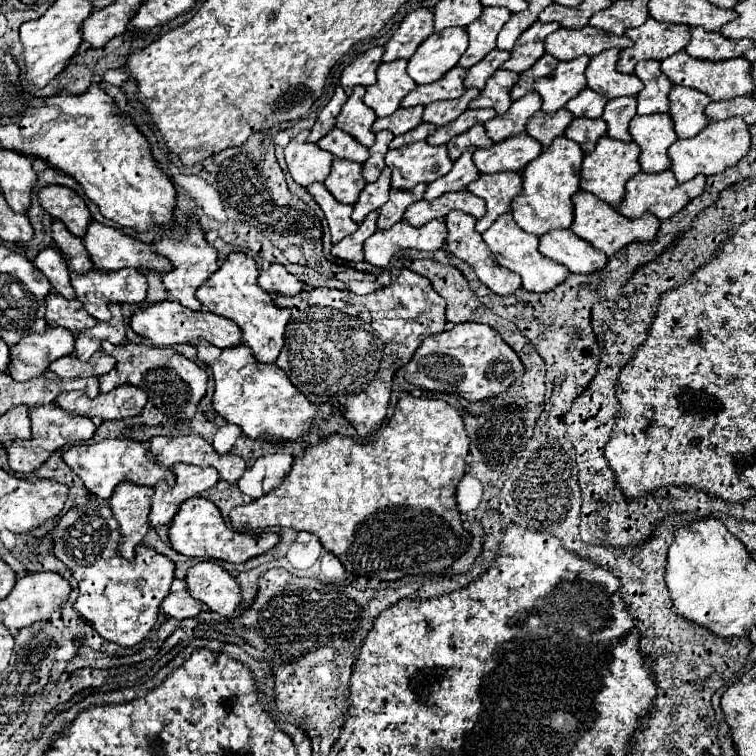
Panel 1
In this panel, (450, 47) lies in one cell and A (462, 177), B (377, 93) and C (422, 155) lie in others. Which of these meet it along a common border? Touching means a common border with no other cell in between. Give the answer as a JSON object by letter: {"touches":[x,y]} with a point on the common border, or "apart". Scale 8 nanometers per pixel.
{"A":"apart","B":{"touches":[410,75]},"C":"apart"}

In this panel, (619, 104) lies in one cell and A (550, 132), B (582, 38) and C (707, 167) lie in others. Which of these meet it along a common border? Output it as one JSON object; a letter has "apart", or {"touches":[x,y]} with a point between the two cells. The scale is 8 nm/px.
{"A":"apart","B":"apart","C":"apart"}

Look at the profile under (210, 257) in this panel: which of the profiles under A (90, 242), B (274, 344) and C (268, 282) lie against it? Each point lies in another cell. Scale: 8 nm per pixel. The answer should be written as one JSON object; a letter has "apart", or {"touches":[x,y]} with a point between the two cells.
{"A":{"touches":[164,257]},"B":{"touches":[200,285]},"C":"apart"}

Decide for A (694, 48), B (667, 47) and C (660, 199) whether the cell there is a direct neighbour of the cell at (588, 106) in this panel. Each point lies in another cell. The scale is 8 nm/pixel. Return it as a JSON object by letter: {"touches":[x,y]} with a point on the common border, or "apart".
{"A":"apart","B":"apart","C":"apart"}

